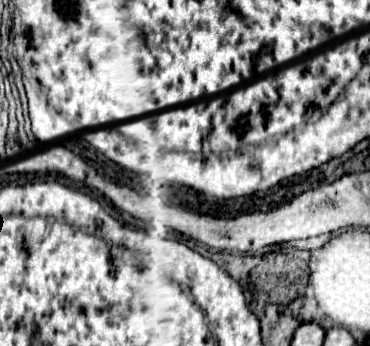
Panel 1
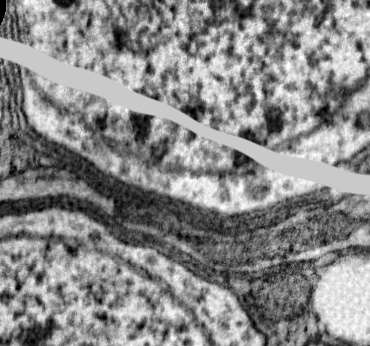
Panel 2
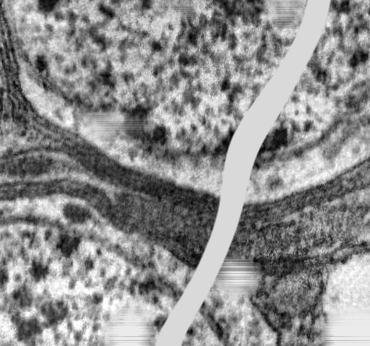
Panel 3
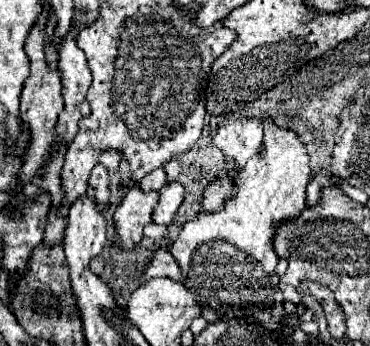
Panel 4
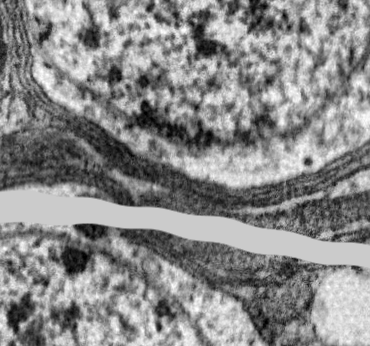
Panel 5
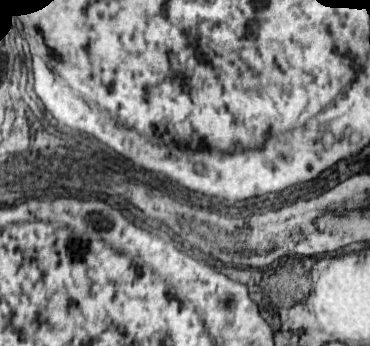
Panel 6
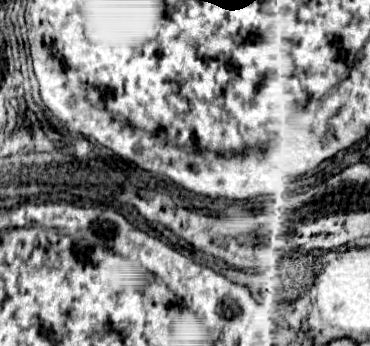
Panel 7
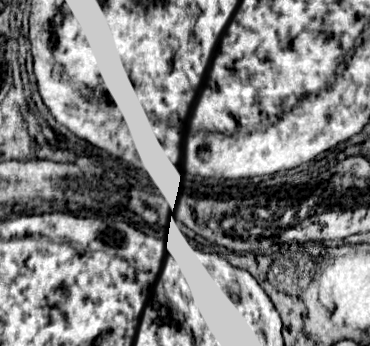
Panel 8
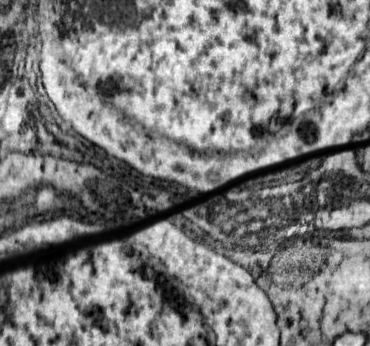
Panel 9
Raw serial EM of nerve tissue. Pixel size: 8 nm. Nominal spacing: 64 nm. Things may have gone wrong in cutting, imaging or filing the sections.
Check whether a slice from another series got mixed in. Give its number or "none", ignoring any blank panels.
4

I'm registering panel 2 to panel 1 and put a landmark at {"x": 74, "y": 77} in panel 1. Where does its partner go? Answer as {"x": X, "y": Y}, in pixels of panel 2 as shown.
{"x": 72, "y": 54}

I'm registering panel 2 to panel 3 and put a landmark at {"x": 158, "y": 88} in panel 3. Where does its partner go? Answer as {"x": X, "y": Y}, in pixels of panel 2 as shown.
{"x": 166, "y": 85}

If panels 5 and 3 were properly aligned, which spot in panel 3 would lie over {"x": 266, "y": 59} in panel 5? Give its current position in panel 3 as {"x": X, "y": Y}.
{"x": 254, "y": 69}

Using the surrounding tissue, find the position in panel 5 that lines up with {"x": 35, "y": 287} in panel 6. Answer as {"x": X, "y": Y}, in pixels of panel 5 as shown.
{"x": 35, "y": 293}

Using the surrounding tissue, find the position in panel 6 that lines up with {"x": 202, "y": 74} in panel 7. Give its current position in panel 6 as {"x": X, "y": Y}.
{"x": 202, "y": 69}

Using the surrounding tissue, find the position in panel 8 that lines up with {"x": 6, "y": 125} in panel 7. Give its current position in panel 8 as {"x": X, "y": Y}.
{"x": 3, "y": 131}

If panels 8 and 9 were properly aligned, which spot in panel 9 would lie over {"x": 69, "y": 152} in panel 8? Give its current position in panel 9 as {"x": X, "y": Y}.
{"x": 73, "y": 152}

